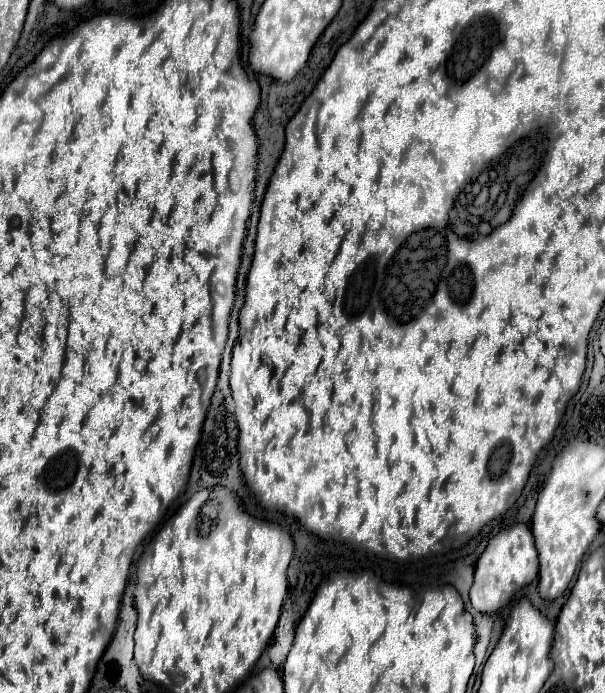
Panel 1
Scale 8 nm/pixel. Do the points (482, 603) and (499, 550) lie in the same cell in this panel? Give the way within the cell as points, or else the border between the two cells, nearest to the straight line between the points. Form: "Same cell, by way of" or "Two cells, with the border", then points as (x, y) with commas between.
Same cell, by way of (489, 577)

